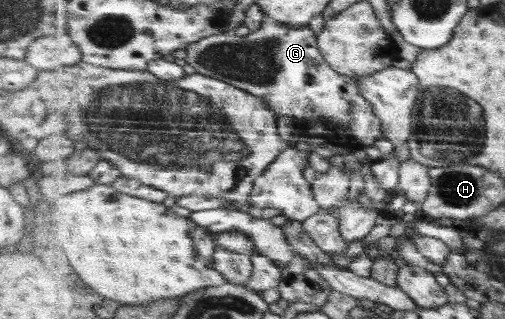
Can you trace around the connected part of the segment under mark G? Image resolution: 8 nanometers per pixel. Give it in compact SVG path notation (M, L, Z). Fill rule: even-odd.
M266 16L266 21L260 30L251 32L246 36L238 36L236 31L218 33L217 35L212 35L211 37L205 38L202 41L195 42L194 45L187 48L188 56L185 58L186 62L192 65L198 73L202 73L214 78L223 79L224 82L232 83L232 86L237 86L242 88L242 90L250 92L250 94L255 94L258 97L265 98L272 110L276 112L277 115L283 114L286 116L291 116L294 122L306 128L311 137L323 137L328 141L334 141L335 137L338 135L343 135L343 138L352 138L352 140L357 140L362 147L373 146L374 143L378 140L384 139L384 123L382 118L380 118L376 111L374 110L374 105L370 102L360 91L360 83L358 77L349 77L345 74L340 74L340 71L337 71L326 61L324 57L323 50L319 47L319 34L310 26L299 26L299 27L290 27L282 21L276 20L270 16Z

